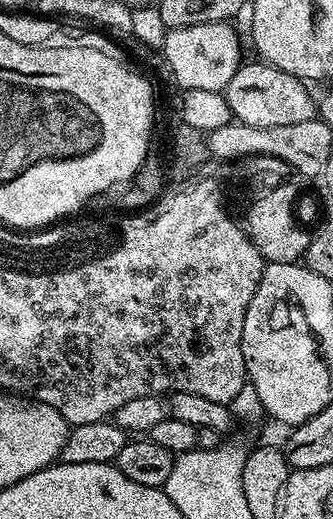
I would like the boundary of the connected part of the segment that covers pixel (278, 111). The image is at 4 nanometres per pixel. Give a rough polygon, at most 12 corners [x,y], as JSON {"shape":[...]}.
{"shape":[[262,59],[240,64],[225,90],[249,127],[314,121],[308,82]]}

